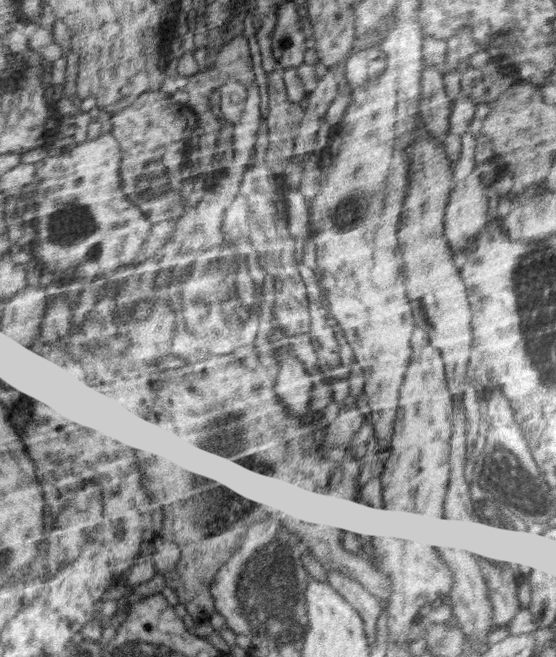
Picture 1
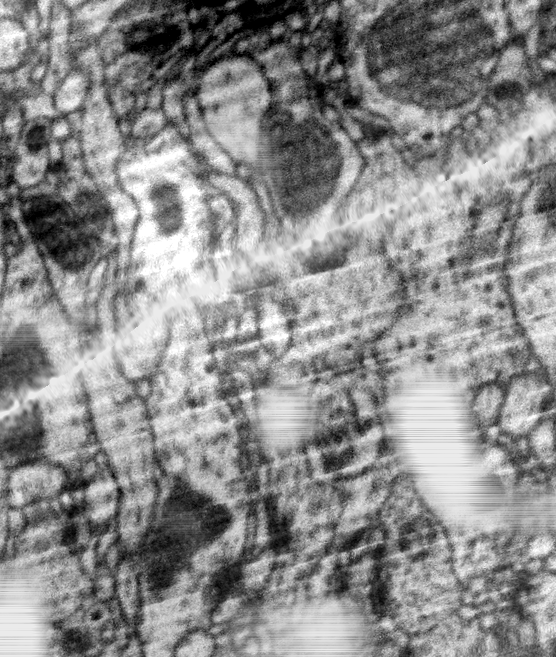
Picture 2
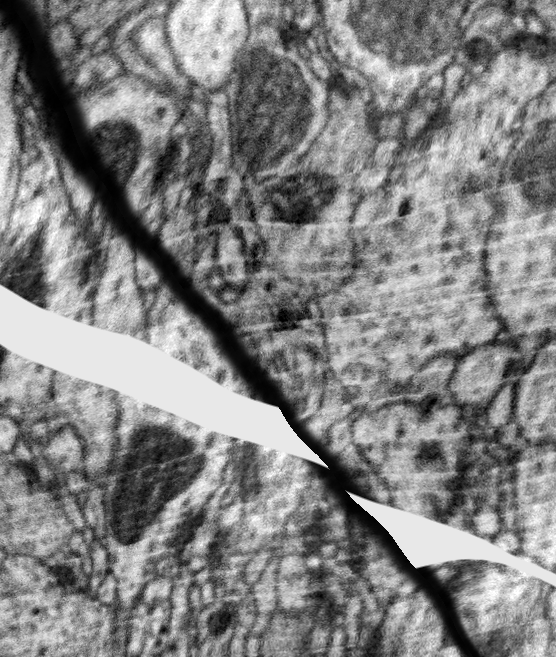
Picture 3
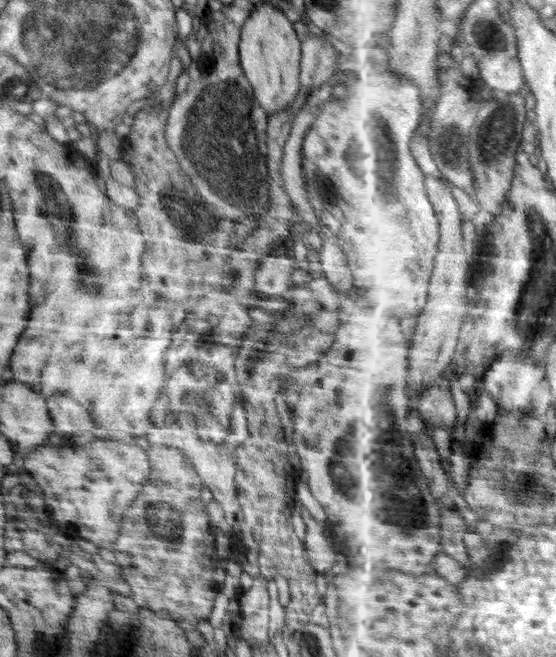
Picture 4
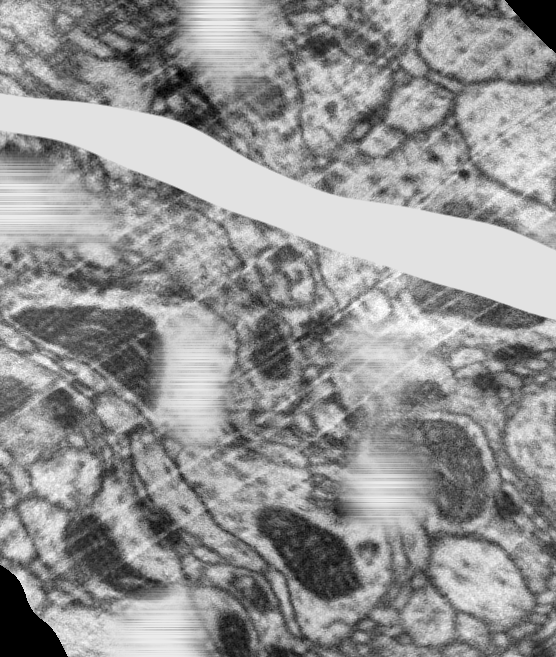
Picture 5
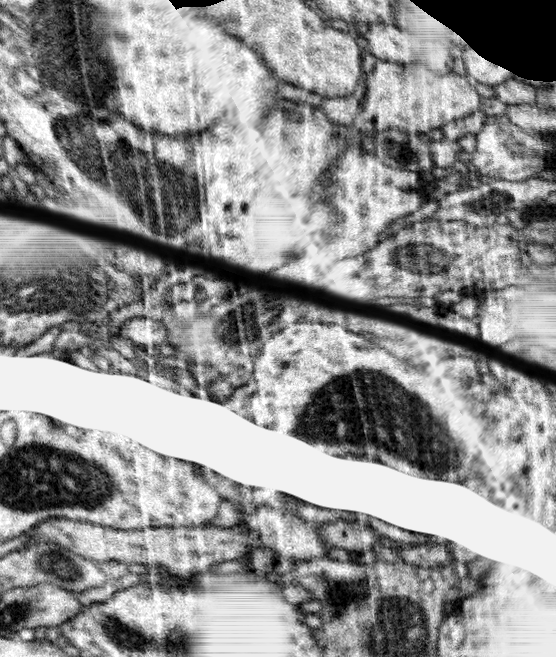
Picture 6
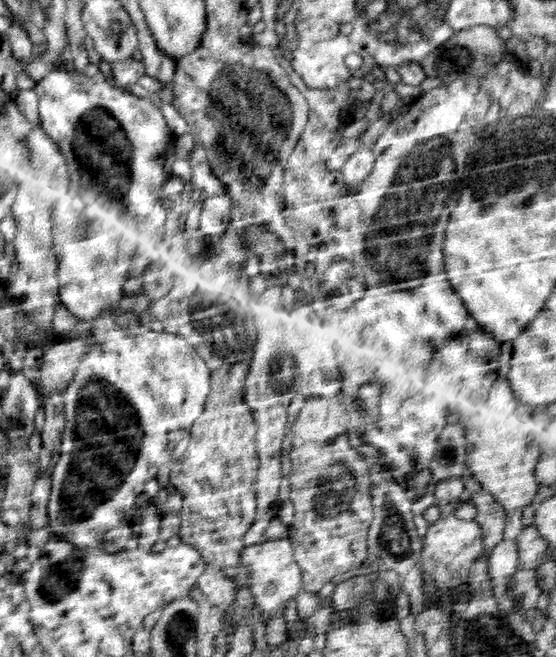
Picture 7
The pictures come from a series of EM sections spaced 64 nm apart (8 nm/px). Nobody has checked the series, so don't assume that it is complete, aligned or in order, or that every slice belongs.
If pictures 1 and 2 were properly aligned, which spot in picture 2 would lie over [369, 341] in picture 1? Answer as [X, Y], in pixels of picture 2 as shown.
[198, 384]

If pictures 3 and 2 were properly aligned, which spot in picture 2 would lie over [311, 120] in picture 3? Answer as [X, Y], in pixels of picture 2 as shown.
[347, 166]

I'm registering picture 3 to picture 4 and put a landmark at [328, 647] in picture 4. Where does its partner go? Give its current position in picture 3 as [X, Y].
[200, 632]

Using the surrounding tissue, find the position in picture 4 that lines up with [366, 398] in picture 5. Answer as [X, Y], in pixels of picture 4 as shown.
[228, 250]

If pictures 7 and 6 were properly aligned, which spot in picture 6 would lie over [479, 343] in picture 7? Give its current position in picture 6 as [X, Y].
[277, 128]

